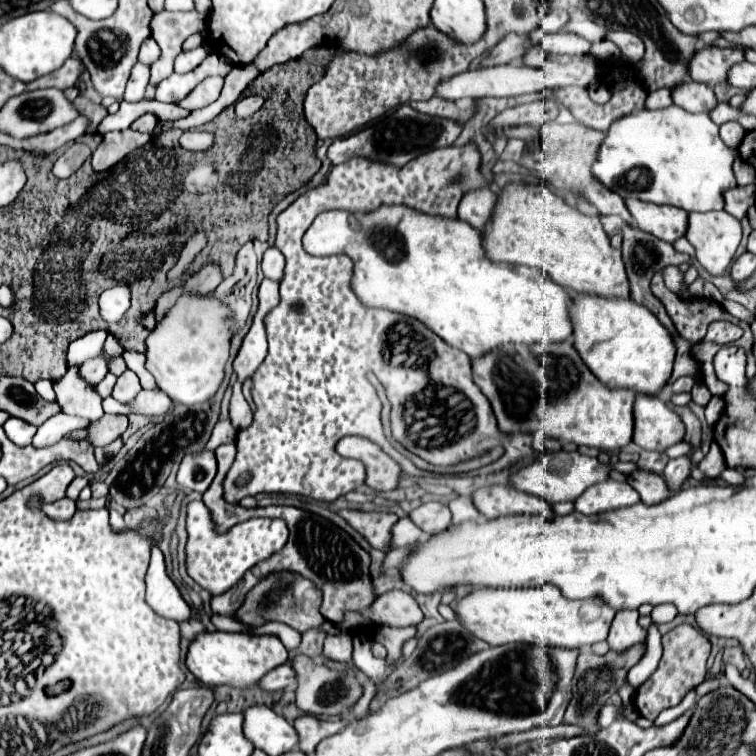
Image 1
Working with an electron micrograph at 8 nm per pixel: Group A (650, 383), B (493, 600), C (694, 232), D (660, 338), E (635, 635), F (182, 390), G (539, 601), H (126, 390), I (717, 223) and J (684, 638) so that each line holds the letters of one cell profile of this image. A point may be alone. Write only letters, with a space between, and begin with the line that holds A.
A D
B G
C I
E
F
H
J

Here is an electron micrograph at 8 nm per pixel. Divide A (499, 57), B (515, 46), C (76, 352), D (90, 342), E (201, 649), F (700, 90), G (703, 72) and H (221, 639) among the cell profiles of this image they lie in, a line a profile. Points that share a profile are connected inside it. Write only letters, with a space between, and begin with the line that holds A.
A B
C D
E H
F
G

